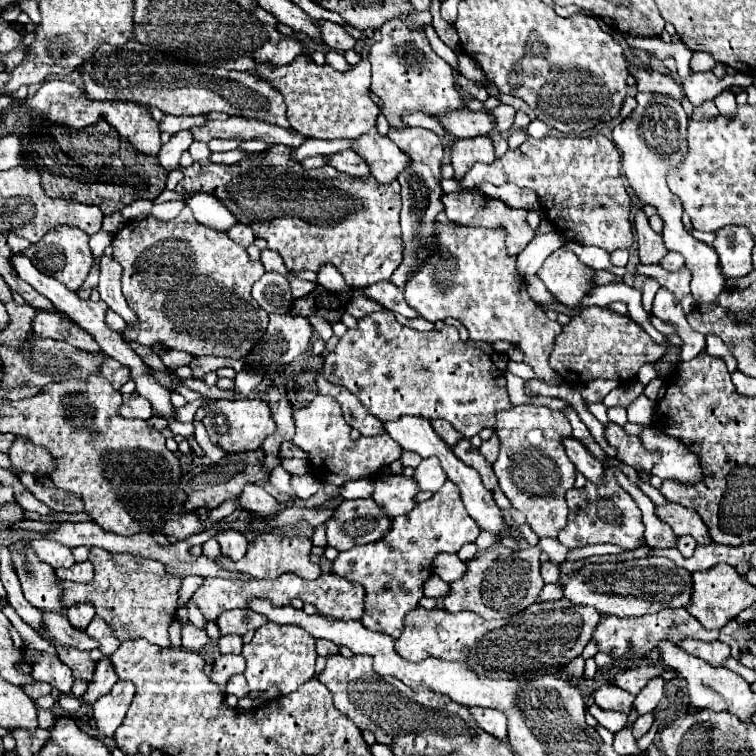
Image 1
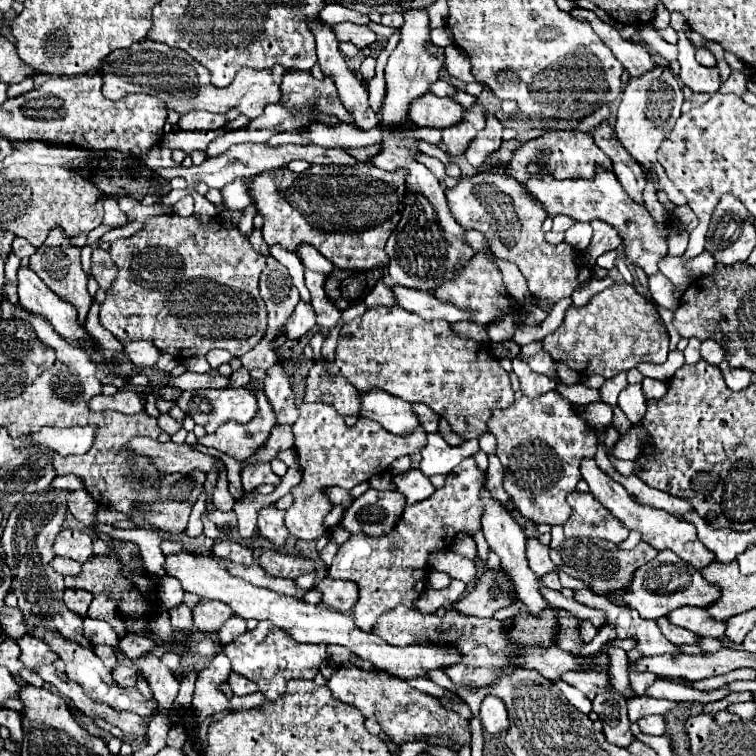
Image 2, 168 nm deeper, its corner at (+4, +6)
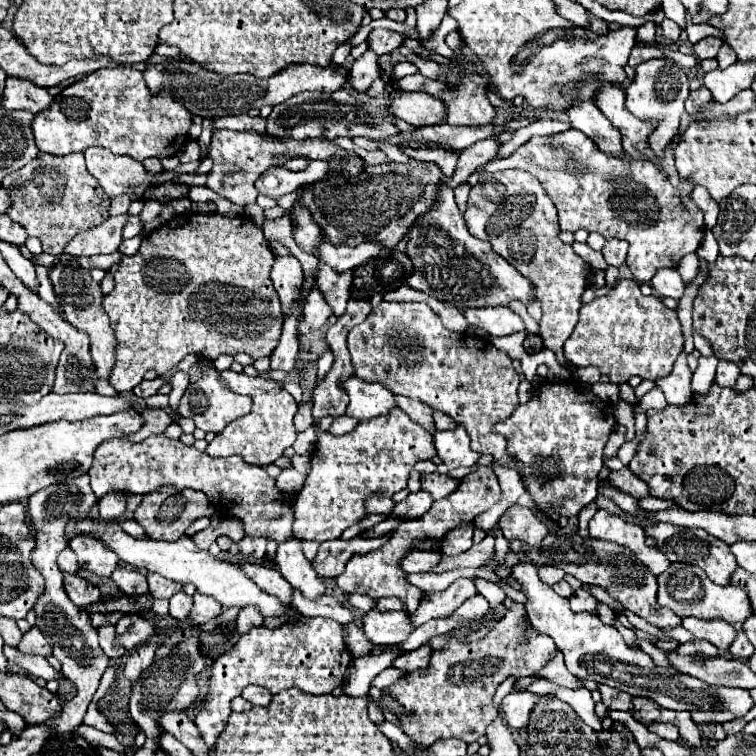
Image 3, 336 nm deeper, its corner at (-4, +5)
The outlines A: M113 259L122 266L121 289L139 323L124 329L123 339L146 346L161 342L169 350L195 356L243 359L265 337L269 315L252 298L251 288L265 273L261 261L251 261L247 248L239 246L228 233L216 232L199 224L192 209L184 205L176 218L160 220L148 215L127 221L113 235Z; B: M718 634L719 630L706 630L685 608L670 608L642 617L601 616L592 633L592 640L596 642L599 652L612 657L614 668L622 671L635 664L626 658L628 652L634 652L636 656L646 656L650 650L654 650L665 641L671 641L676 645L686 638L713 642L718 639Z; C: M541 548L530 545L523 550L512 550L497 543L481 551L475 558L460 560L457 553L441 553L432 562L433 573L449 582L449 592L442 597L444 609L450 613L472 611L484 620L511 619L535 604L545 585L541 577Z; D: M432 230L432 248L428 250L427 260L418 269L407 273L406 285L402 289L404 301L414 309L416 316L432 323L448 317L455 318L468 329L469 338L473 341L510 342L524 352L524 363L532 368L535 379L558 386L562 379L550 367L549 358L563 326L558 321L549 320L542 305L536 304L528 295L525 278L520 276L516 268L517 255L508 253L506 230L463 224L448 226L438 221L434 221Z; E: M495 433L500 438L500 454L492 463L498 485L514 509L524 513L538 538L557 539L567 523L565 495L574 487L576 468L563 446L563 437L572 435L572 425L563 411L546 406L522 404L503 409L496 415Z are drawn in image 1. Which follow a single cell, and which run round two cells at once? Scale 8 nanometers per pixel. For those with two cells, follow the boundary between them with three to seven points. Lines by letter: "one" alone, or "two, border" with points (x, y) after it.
A: one
B: one
C: two, border (463, 561), (464, 569), (462, 573), (449, 583)
D: one
E: one

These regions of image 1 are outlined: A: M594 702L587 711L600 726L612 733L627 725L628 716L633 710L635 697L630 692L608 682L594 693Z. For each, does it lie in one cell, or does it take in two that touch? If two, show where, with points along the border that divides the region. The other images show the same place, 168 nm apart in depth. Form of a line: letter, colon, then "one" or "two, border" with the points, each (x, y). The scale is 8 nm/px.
A: two, border (595, 704), (603, 709), (620, 711), (627, 717)

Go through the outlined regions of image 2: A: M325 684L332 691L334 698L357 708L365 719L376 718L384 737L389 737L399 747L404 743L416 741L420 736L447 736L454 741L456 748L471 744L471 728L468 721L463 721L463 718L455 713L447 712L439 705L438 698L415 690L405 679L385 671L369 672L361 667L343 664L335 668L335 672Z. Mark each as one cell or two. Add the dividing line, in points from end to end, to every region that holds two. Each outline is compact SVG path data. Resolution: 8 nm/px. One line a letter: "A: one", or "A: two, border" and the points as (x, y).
A: one

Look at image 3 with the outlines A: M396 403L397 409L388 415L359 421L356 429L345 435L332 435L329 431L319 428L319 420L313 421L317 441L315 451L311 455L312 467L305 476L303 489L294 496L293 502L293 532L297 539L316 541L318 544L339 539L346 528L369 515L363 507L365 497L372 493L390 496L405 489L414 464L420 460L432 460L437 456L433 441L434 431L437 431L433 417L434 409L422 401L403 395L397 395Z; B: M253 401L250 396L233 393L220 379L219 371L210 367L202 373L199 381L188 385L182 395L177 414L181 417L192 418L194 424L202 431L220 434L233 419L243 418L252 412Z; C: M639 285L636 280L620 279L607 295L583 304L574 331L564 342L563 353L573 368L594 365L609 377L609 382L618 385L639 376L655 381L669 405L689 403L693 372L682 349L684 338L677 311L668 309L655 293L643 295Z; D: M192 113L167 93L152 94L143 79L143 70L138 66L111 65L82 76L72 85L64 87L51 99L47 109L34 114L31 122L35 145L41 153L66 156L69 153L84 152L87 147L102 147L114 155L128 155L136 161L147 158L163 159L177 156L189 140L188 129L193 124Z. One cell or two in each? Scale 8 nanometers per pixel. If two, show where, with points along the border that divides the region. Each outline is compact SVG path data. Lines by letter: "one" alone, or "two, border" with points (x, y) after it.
A: two, border (397, 408), (401, 408), (432, 434)
B: one
C: two, border (682, 351), (677, 355), (671, 370), (665, 376), (659, 377), (655, 382)
D: one

